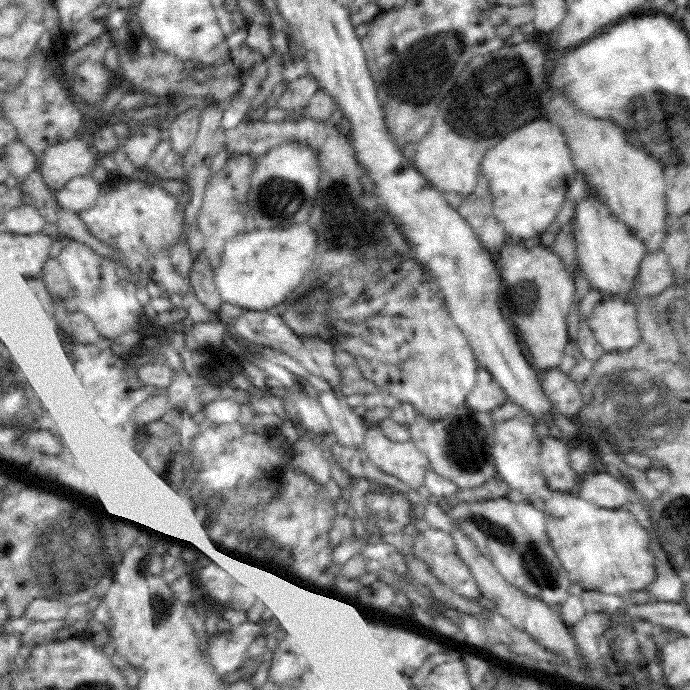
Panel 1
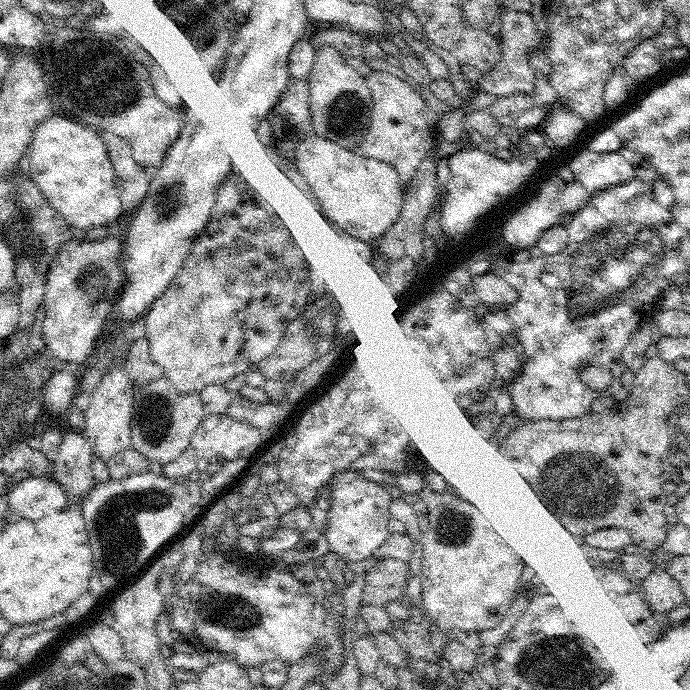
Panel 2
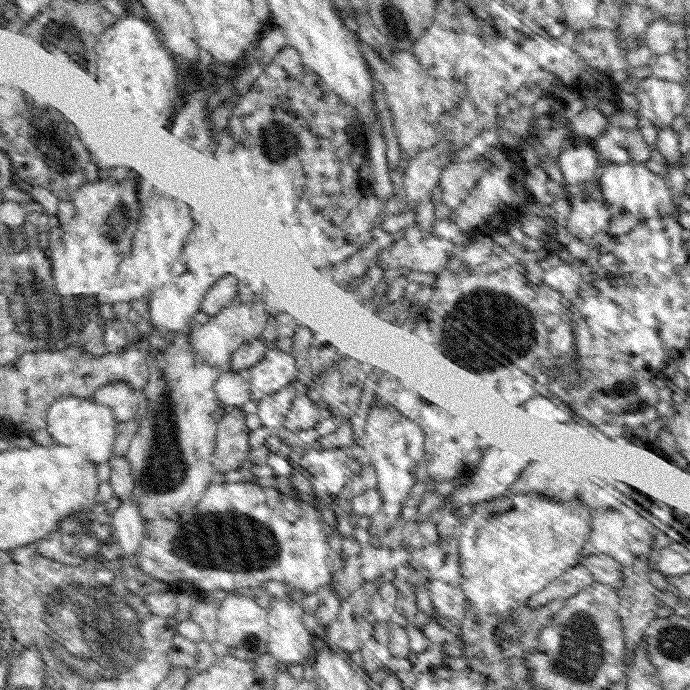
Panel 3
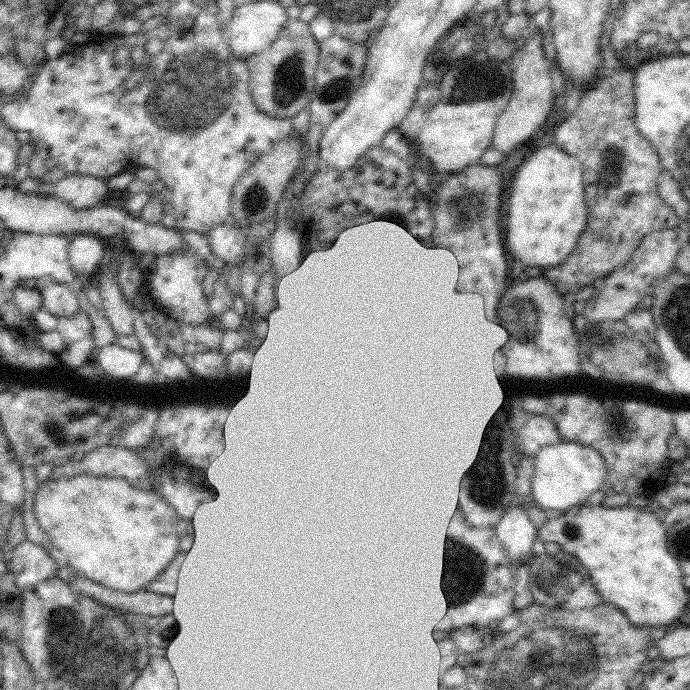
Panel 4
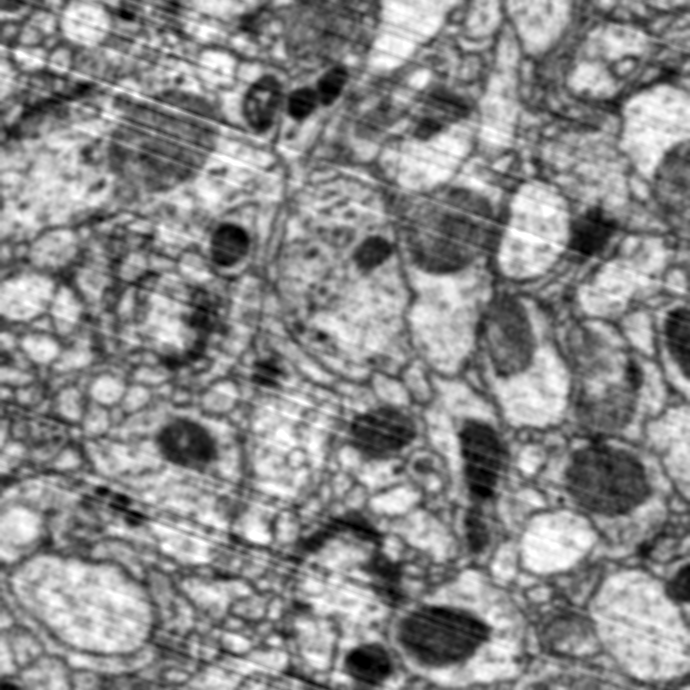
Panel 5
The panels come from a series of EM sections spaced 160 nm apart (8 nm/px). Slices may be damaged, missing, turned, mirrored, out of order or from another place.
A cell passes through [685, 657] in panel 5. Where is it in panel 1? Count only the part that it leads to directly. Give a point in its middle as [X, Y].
[602, 550]

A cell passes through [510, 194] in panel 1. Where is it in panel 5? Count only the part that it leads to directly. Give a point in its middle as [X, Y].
[539, 228]

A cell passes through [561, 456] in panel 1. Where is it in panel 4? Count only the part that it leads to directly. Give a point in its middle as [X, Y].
[538, 432]

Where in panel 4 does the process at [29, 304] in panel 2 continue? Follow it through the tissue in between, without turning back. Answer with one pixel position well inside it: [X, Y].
[620, 173]

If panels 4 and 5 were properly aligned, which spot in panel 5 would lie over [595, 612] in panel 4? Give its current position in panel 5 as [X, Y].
[597, 661]

